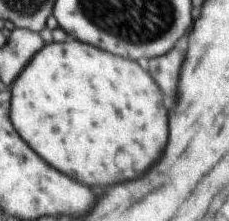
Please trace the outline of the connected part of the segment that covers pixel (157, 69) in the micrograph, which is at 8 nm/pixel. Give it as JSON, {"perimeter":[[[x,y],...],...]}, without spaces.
{"perimeter":[[[173,48],[169,50],[169,54],[161,58],[151,58],[147,64],[149,76],[157,82],[161,92],[169,96],[171,100],[175,100],[175,94],[177,94],[177,76],[179,76],[179,68],[183,62],[183,54],[185,50]]]}

